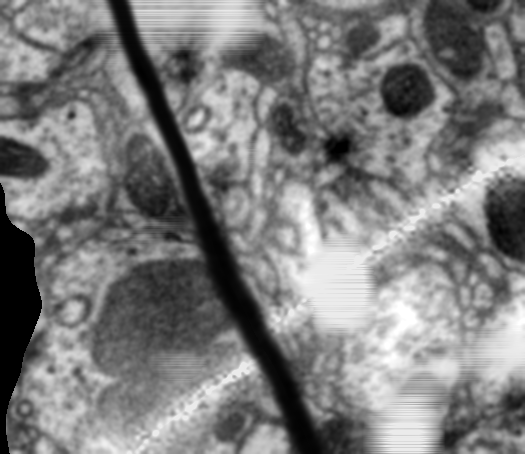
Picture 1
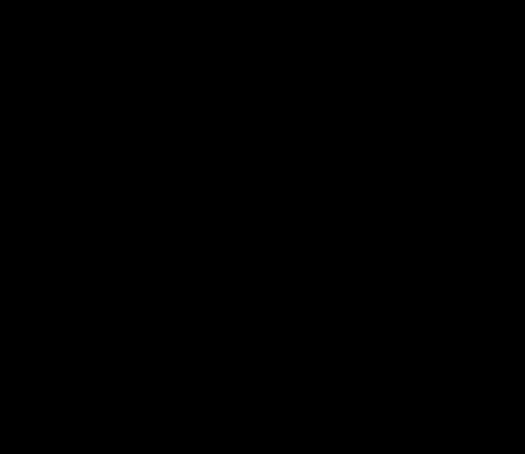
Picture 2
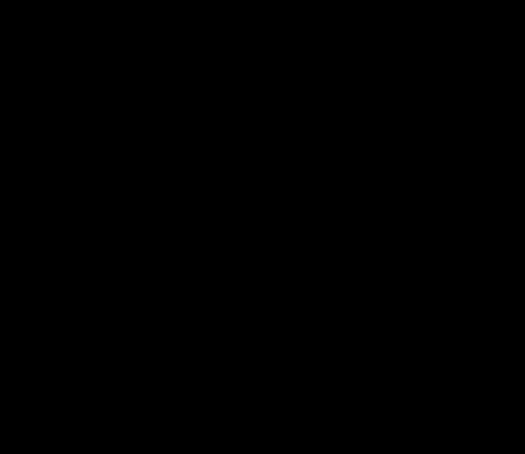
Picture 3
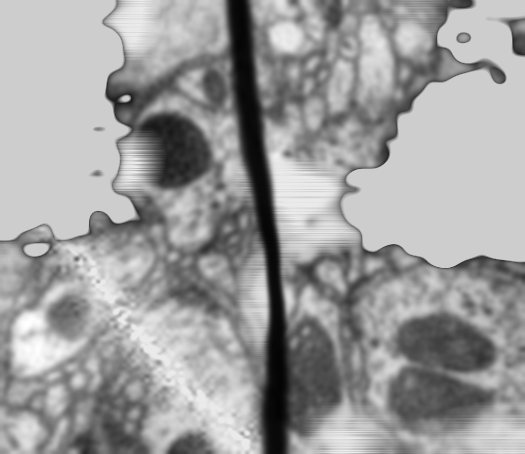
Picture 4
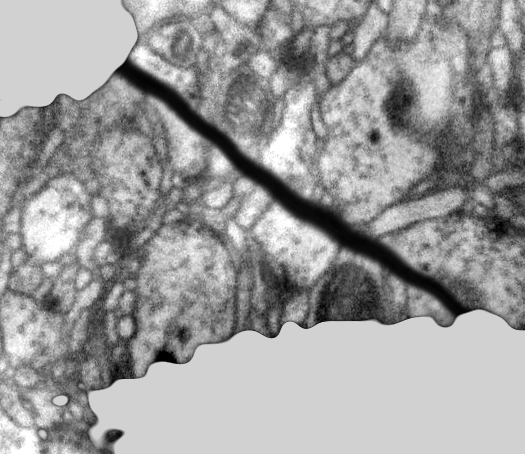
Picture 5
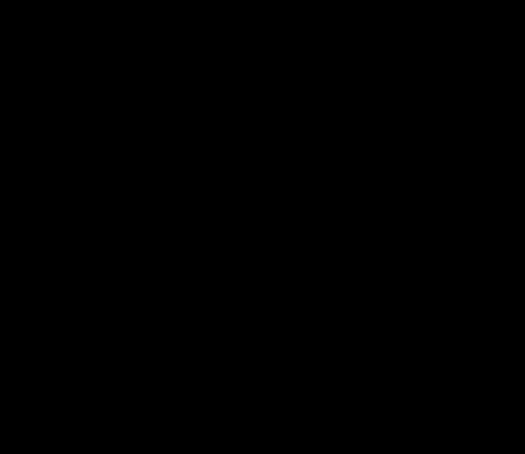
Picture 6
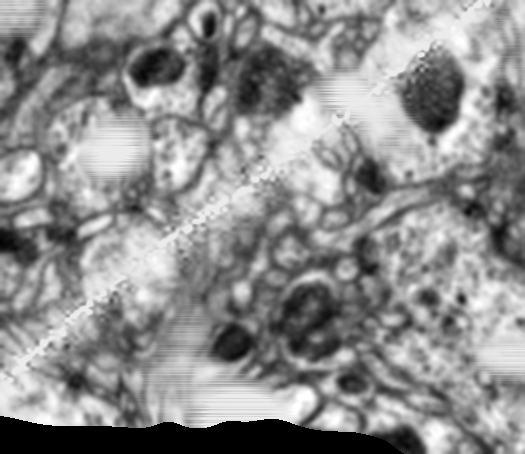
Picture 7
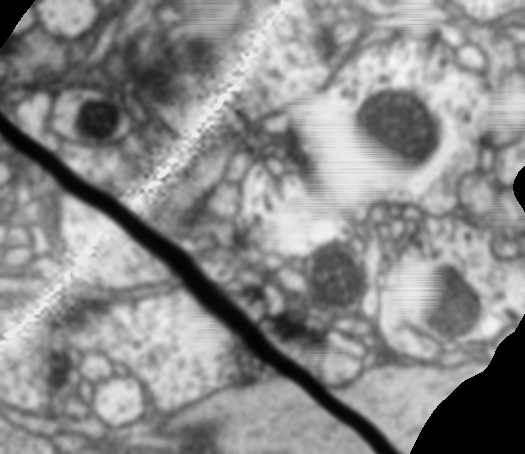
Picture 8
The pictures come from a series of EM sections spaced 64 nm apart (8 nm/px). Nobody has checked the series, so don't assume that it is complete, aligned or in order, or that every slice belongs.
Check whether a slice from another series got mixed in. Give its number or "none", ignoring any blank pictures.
none

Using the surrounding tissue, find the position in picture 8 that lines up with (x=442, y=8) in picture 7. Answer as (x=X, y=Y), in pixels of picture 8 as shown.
(x=472, y=166)

